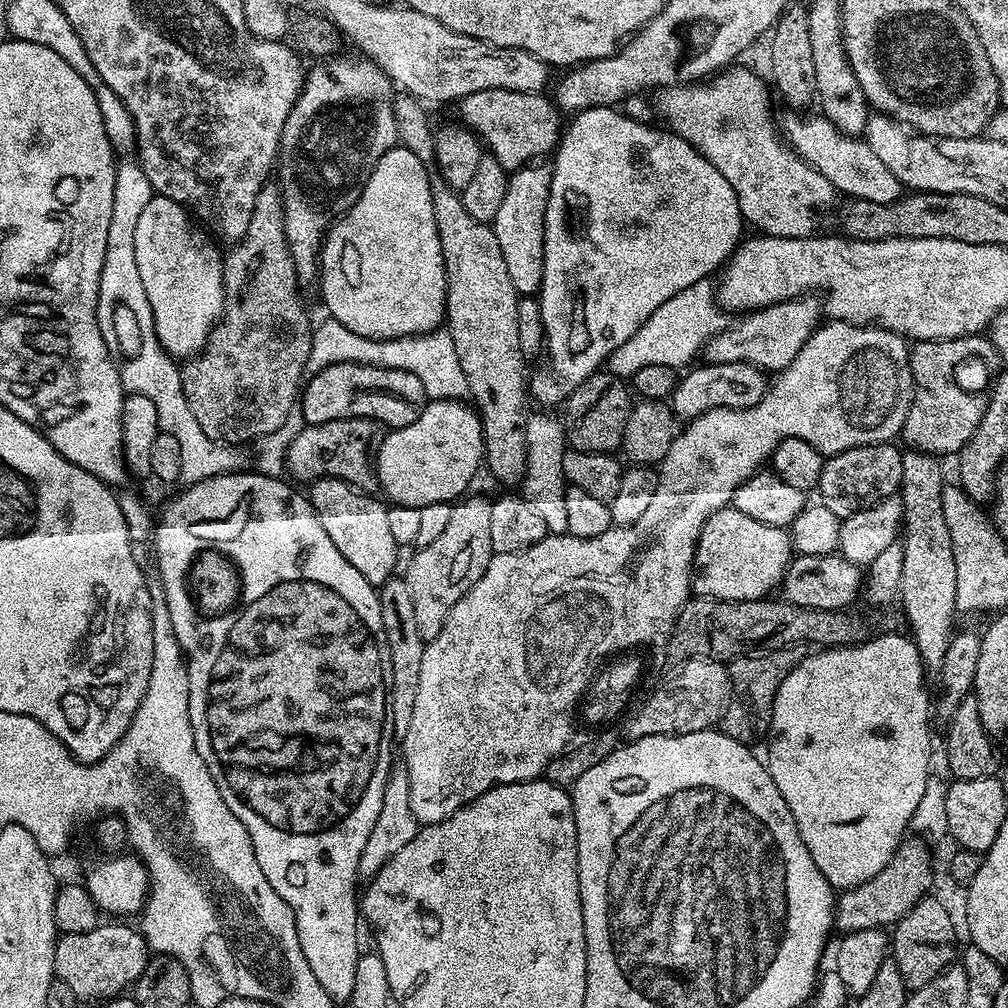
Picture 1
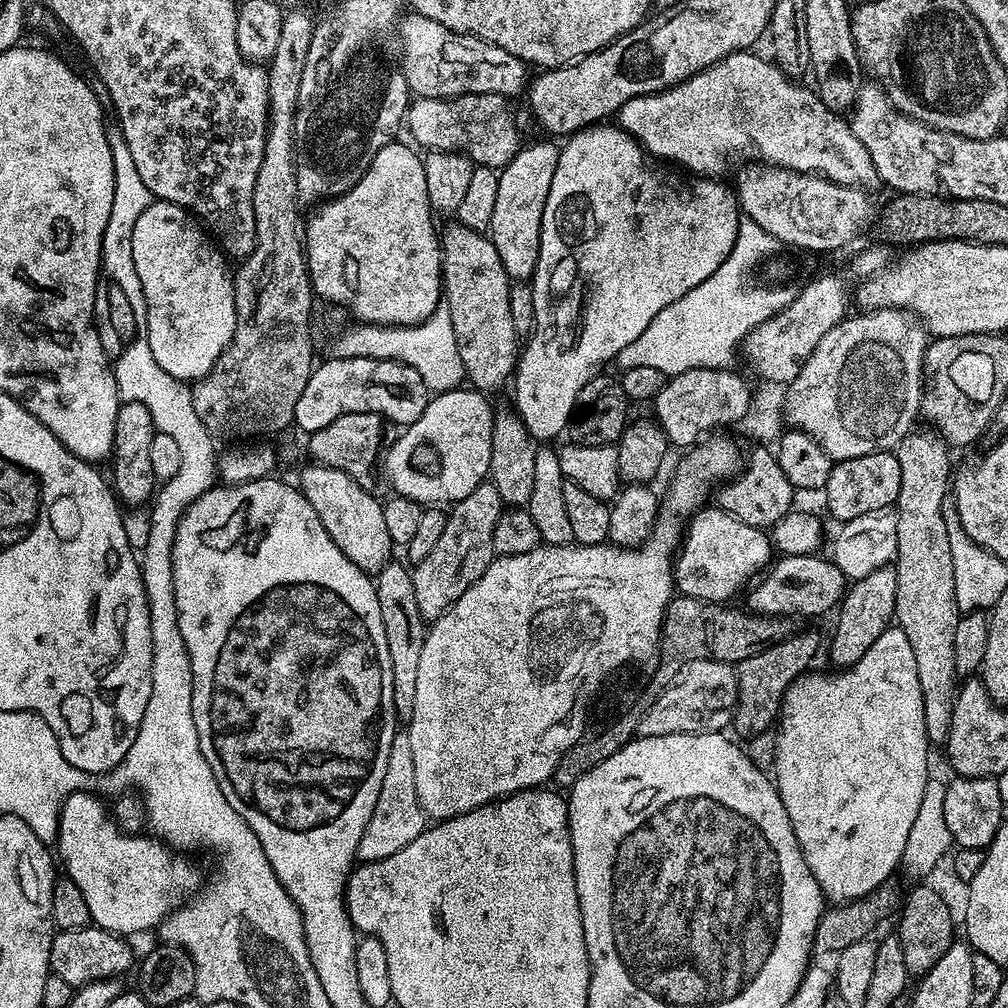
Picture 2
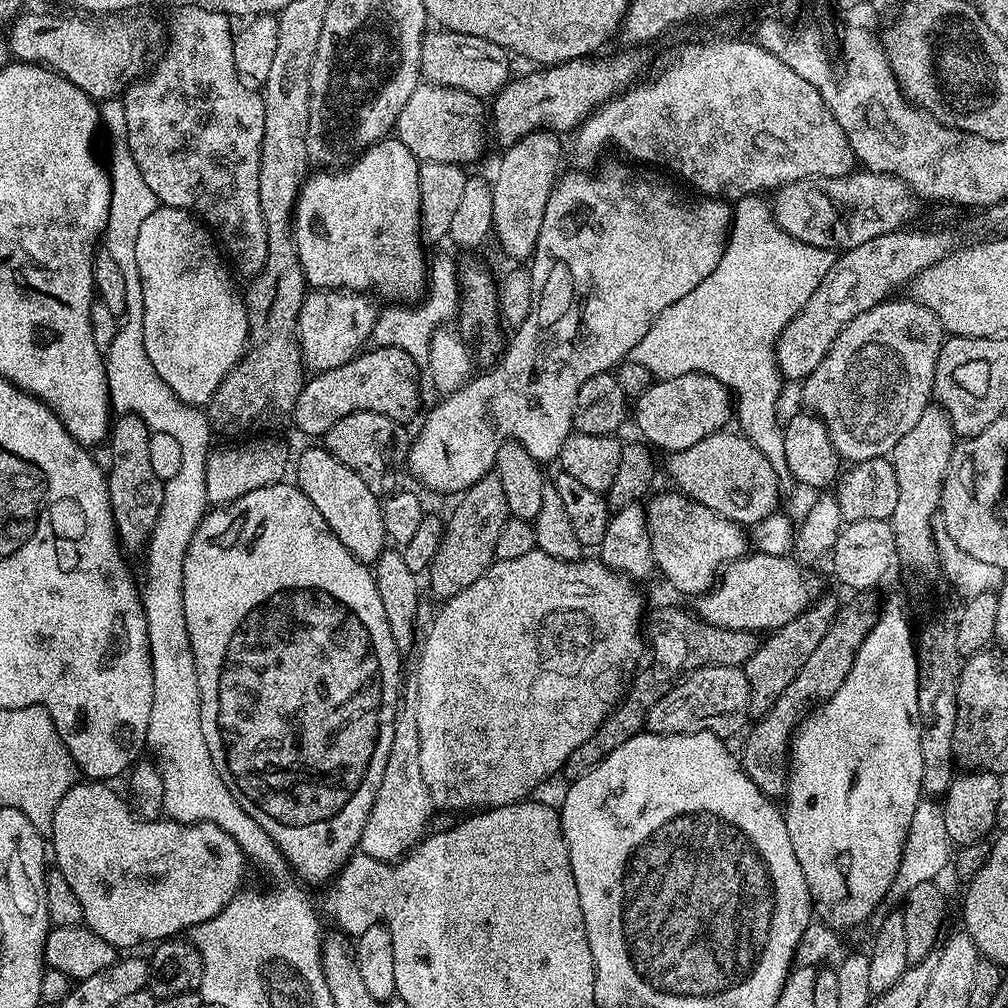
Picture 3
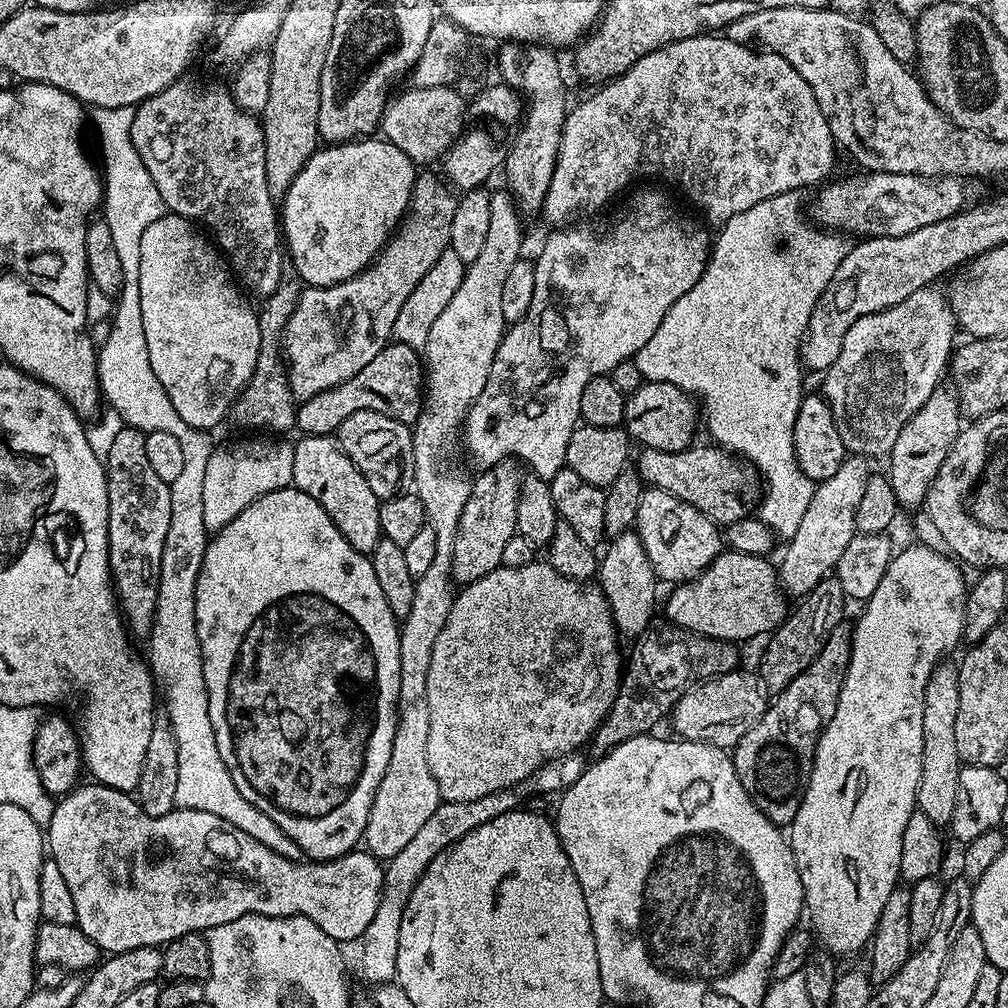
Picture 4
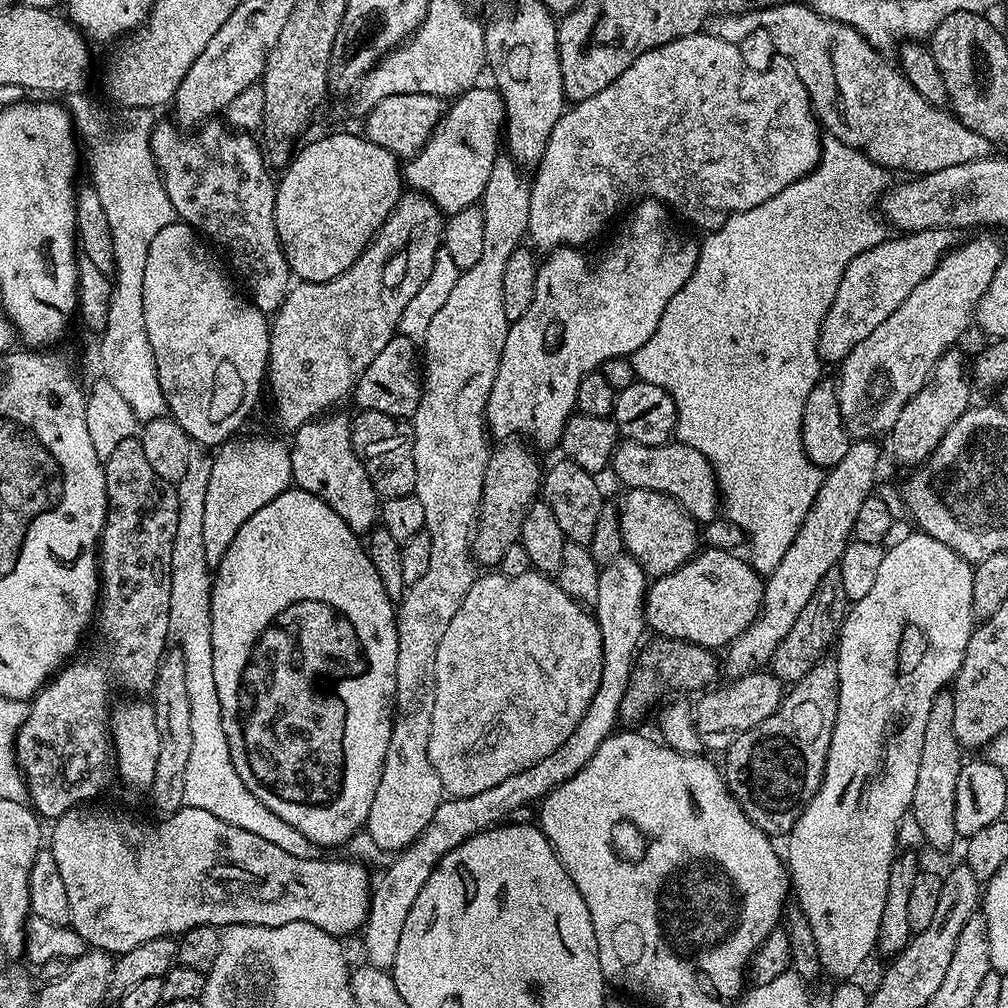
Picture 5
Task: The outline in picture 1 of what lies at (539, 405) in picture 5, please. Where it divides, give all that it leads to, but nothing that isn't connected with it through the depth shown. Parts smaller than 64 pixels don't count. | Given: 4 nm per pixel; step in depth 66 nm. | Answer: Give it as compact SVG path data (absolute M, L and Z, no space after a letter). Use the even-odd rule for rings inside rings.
M615 107L587 108L575 113L571 117L572 125L567 125L566 131L561 135L559 145L554 153L554 167L552 168L552 181L550 182L550 202L546 206L546 230L544 231L544 265L542 266L542 286L538 293L541 322L544 324L544 342L546 356L552 359L552 368L544 368L541 372L531 373L530 396L533 401L540 404L563 405L568 395L575 390L586 378L590 378L607 361L608 355L626 338L630 338L674 294L694 286L700 280L707 280L712 271L723 269L731 255L741 243L740 231L746 228L746 221L740 212L738 198L734 194L734 186L722 178L720 171L715 168L707 158L697 152L688 141L668 130L655 132L647 128L647 123L635 120L634 117L617 110ZM433 399L421 408L418 418L410 426L391 429L384 441L379 441L374 452L374 471L379 491L384 491L392 504L425 508L434 502L456 502L469 491L476 471L482 468L484 459L484 435L482 422L475 409L459 399Z

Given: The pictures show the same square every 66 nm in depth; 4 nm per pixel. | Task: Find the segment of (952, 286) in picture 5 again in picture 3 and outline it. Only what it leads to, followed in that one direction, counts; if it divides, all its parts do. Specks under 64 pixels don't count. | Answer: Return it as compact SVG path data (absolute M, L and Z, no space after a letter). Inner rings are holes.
M915 298L896 299L883 300L878 306L858 314L858 318L854 318L854 322L847 324L842 330L842 334L838 334L834 346L830 346L826 358L822 358L822 362L818 362L818 368L814 370L814 374L810 374L802 381L802 388L804 388L803 407L813 416L817 416L826 426L826 430L834 442L834 450L839 454L841 461L844 462L855 462L866 458L878 458L879 456L887 457L894 450L894 446L898 446L902 434L906 434L906 430L910 430L910 426L915 426L918 418L922 418L922 414L930 407L930 401L933 399L934 370L938 362L940 347L943 346L946 339L945 330L940 325L940 319L929 308L922 306L919 300Z

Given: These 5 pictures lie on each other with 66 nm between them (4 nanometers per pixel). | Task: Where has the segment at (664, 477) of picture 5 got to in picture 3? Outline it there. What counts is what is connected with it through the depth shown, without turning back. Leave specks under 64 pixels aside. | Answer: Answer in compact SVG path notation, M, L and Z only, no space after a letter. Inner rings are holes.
M721 430L702 438L702 442L694 442L690 450L673 452L667 457L668 476L673 480L675 487L683 495L687 496L693 504L710 506L718 514L722 514L728 520L733 520L741 526L751 526L762 522L762 518L772 515L781 507L780 505L780 480L781 473L768 459L762 450L758 450L756 444L750 443L748 437L739 431Z

